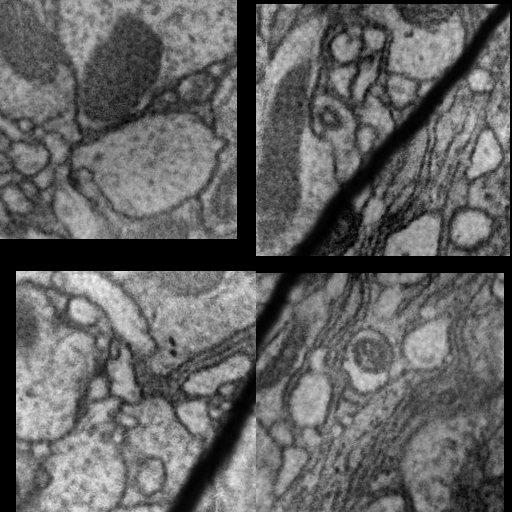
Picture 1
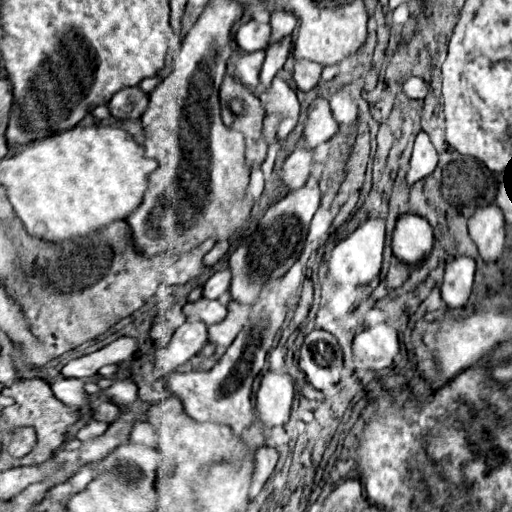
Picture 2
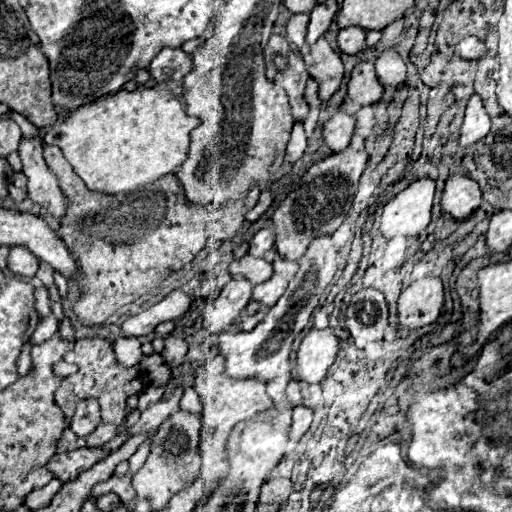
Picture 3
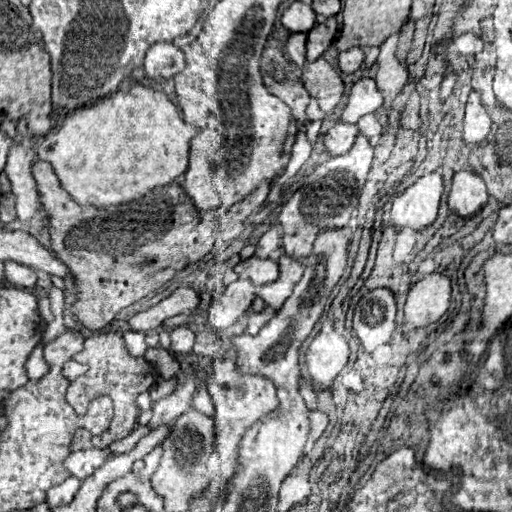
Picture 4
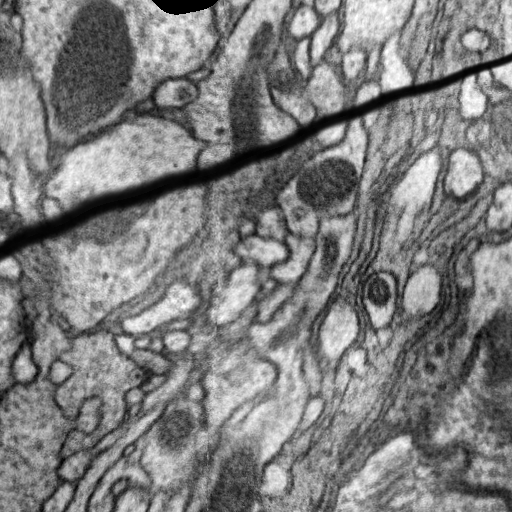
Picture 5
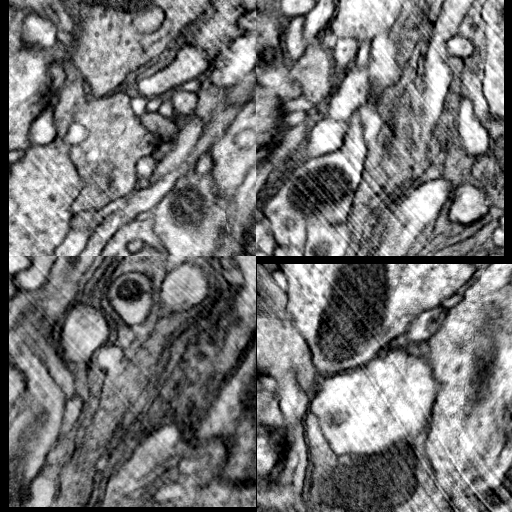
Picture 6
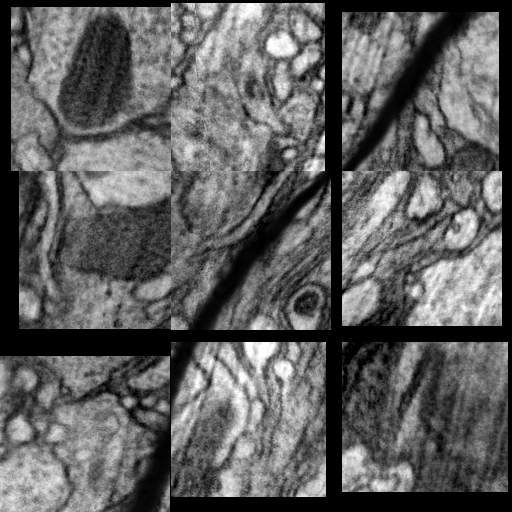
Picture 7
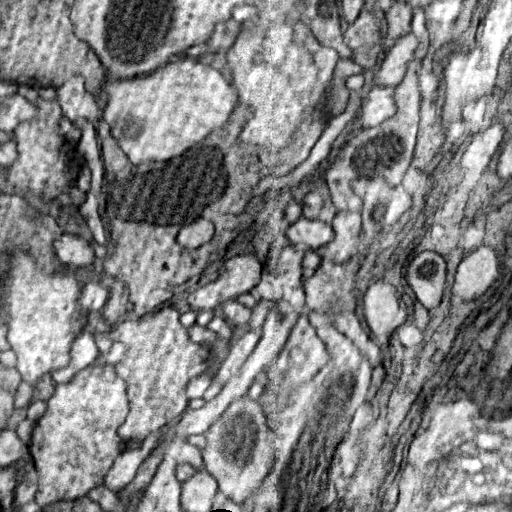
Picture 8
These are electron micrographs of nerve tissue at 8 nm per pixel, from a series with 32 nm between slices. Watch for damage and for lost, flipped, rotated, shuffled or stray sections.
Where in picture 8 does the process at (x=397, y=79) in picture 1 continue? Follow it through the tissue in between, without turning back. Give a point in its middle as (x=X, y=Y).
(x=400, y=17)

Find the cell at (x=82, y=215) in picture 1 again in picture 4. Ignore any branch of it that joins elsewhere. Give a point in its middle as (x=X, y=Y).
(x=19, y=166)

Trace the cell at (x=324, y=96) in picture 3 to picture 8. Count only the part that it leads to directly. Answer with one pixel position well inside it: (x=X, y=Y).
(x=363, y=37)

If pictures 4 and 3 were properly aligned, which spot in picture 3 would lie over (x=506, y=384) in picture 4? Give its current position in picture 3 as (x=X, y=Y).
(x=496, y=389)

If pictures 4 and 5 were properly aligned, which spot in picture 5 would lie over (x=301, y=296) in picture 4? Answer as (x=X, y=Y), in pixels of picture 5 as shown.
(x=316, y=273)

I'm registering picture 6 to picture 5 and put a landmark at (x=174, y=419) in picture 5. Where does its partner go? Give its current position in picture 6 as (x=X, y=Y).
(x=186, y=192)

